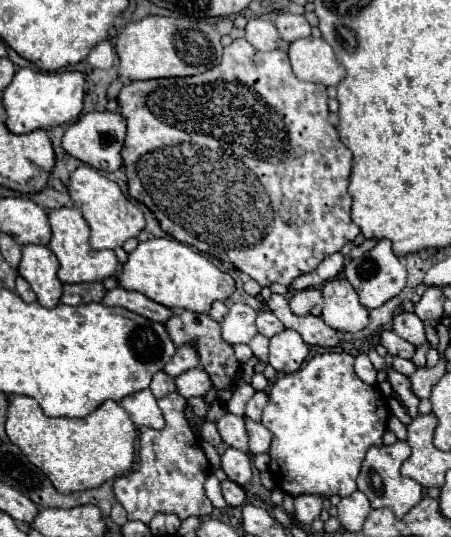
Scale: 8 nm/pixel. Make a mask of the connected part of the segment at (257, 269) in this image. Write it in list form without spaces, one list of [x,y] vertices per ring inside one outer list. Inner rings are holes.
[[[245,38],[233,40],[223,50],[223,60],[215,68],[211,68],[203,74],[185,76],[185,78],[159,78],[159,80],[131,82],[131,84],[123,86],[117,100],[121,104],[119,112],[127,118],[127,138],[125,138],[125,146],[123,146],[121,154],[123,154],[123,166],[127,170],[129,194],[137,202],[143,200],[143,204],[157,216],[163,232],[167,232],[175,240],[191,244],[199,252],[211,254],[217,260],[231,262],[235,268],[239,268],[241,272],[245,272],[253,280],[257,280],[261,286],[269,286],[273,282],[291,286],[291,282],[297,276],[313,272],[325,256],[339,252],[347,242],[355,240],[355,236],[359,234],[359,226],[353,224],[353,220],[351,220],[351,196],[347,192],[353,156],[351,156],[351,150],[339,140],[337,130],[329,124],[327,88],[323,84],[299,80],[289,66],[287,52],[283,52],[283,50],[259,52]]]

